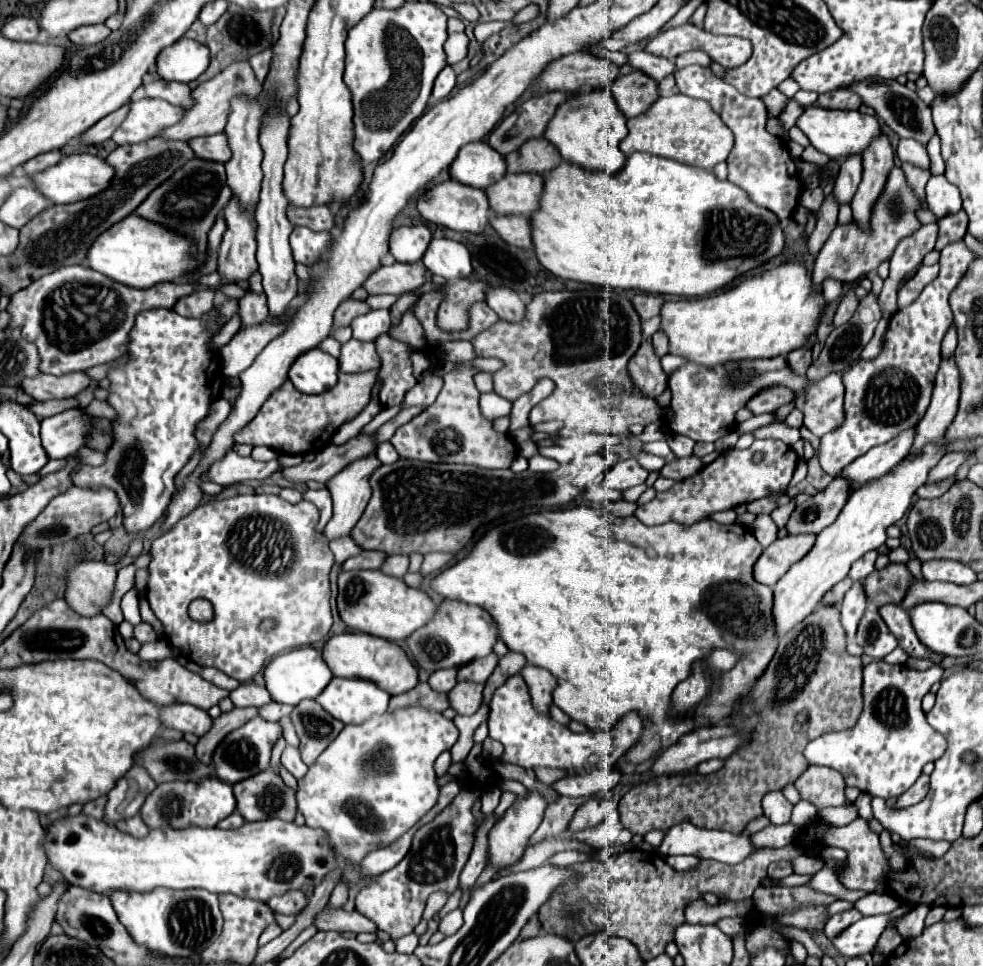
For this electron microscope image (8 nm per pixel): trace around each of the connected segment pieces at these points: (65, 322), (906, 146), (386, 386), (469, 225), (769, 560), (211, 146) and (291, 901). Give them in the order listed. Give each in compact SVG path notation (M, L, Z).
M63 266L49 276L43 276L41 280L35 280L29 284L29 288L23 288L21 292L11 296L11 302L7 306L9 312L9 328L21 328L21 336L25 340L33 342L39 350L41 364L39 370L53 374L53 376L63 376L71 372L81 372L97 364L107 364L117 360L125 352L125 340L129 330L133 328L135 314L139 310L149 310L149 308L173 308L173 304L181 298L187 296L195 290L191 282L161 282L151 288L127 288L119 282L113 282L105 278L99 272L93 272L85 266Z
M901 138L899 146L897 146L897 156L901 162L909 162L917 168L925 168L931 170L931 162L929 162L929 154L927 154L927 146L913 140L913 138Z
M381 334L375 340L377 354L381 358L381 372L379 378L383 380L383 388L379 392L379 400L385 408L399 406L403 396L417 384L411 368L411 348L401 344L399 340Z
M455 180L435 184L417 202L417 210L427 222L435 222L435 224L447 226L451 230L473 232L473 234L481 234L489 226L489 218L491 218L491 206L489 206L489 200L487 200L485 192L477 190L473 186L465 186L461 182L455 182Z
M801 534L801 536L785 536L775 540L771 546L763 550L753 566L753 580L765 586L773 586L791 564L799 562L815 544L815 536Z
M215 134L215 136L207 136L207 138L193 138L189 140L189 146L193 148L195 156L205 158L205 160L215 160L215 162L227 162L231 152L227 146L227 136Z
M301 890L285 892L285 896L273 896L267 900L267 906L279 914L297 914L305 908L305 904L307 904L307 900Z

